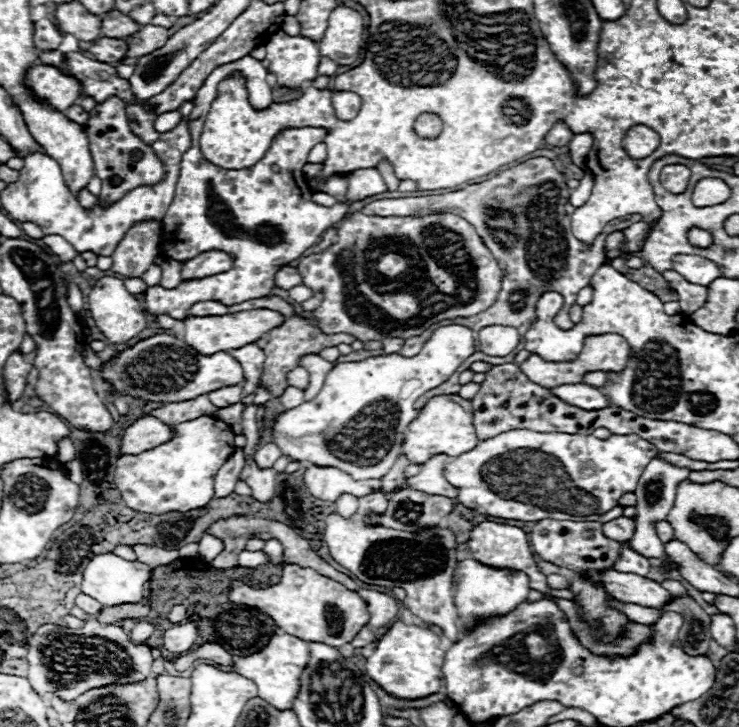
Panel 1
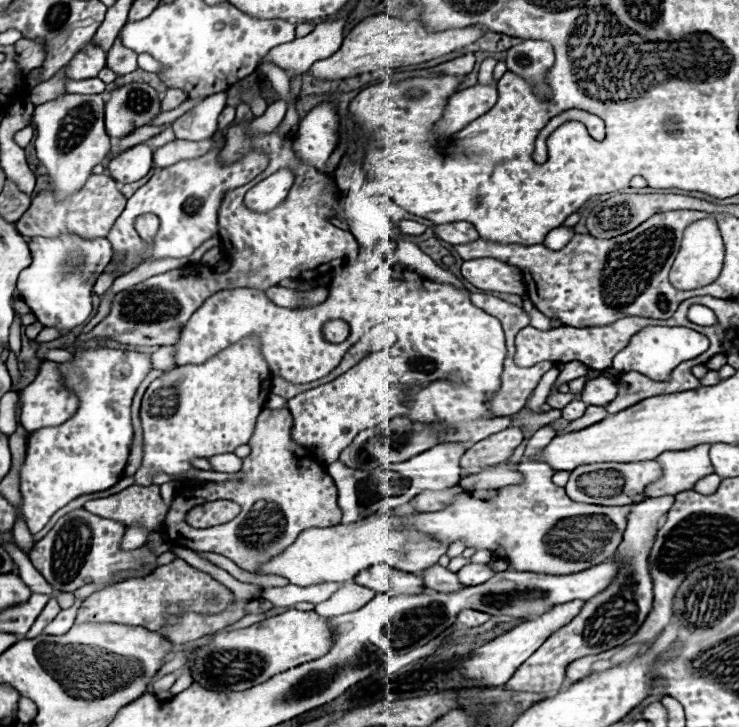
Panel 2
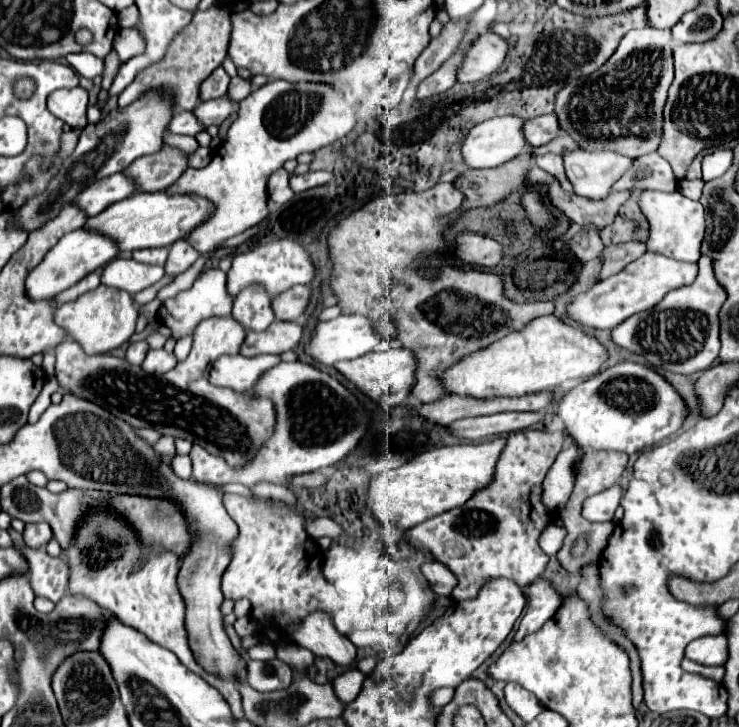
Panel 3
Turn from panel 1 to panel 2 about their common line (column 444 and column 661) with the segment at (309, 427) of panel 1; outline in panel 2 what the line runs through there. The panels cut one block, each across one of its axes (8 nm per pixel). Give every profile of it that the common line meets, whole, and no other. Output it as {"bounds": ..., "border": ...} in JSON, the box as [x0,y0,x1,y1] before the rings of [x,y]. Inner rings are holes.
{"bounds":[612,326,710,382],"border":[[[646,326],[636,336],[632,336],[632,340],[628,342],[628,346],[624,350],[620,350],[614,356],[612,368],[618,372],[636,370],[652,380],[662,382],[662,380],[668,380],[674,366],[678,366],[680,362],[684,362],[688,358],[696,358],[708,346],[710,346],[710,342],[706,336],[702,336],[694,330],[682,328],[682,326]]]}

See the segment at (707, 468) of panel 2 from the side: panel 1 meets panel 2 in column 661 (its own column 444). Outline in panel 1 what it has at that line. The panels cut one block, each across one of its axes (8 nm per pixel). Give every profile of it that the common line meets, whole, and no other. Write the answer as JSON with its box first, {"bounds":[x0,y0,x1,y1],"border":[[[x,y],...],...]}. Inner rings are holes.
{"bounds":[406,456,458,498],"border":[[[434,456],[432,460],[428,460],[426,464],[422,464],[422,470],[406,480],[408,488],[426,492],[426,494],[436,494],[436,496],[446,496],[446,498],[454,498],[458,494],[458,490],[446,482],[442,470],[446,464],[448,456]]]}

